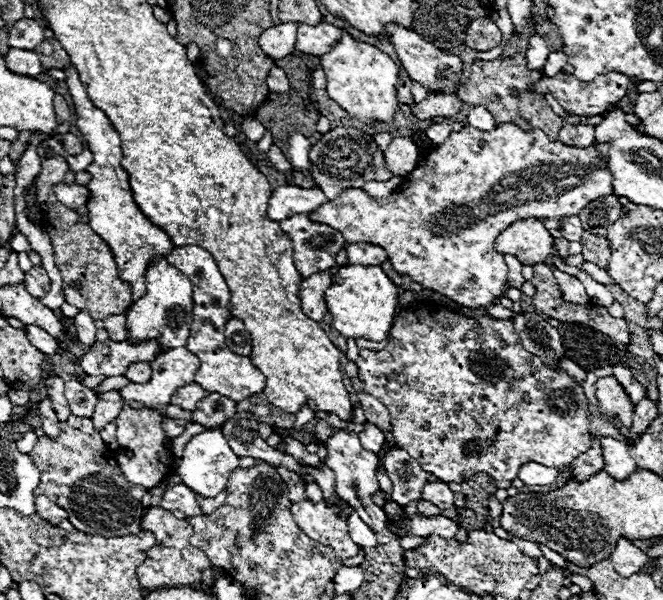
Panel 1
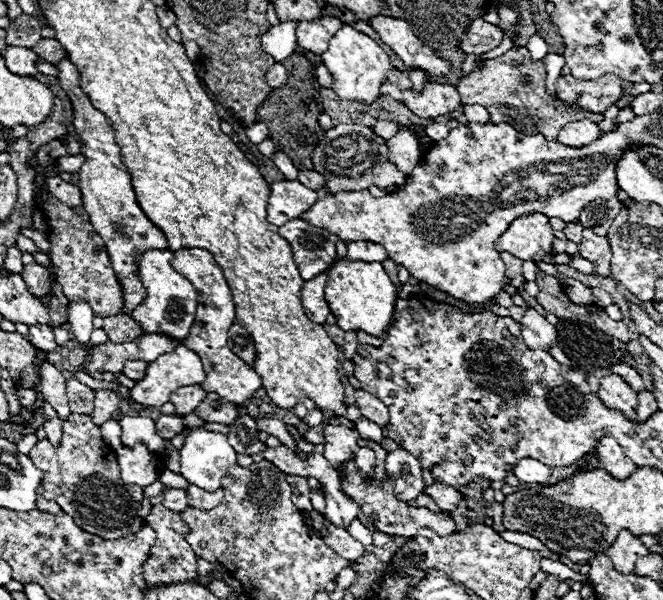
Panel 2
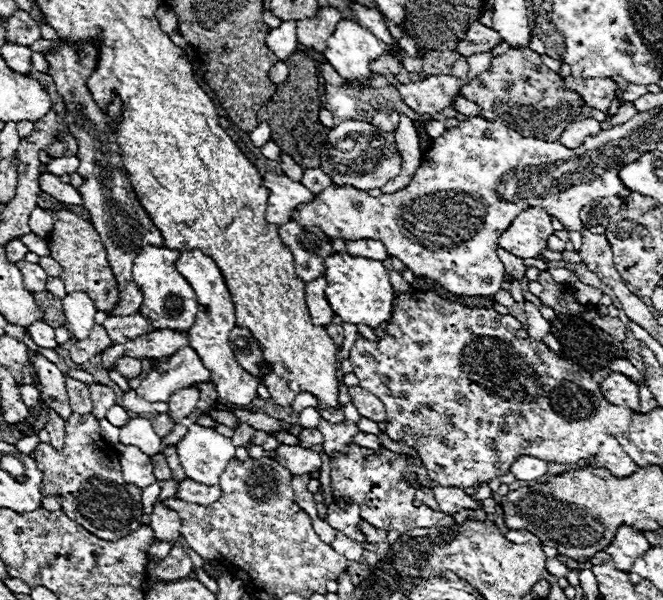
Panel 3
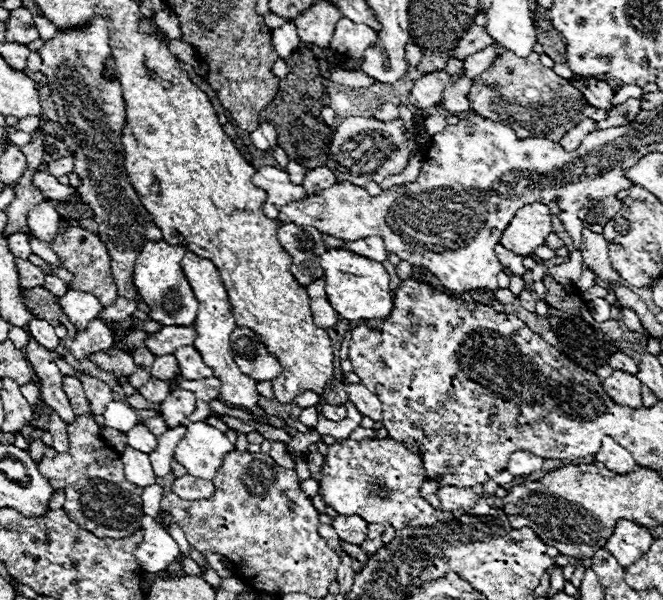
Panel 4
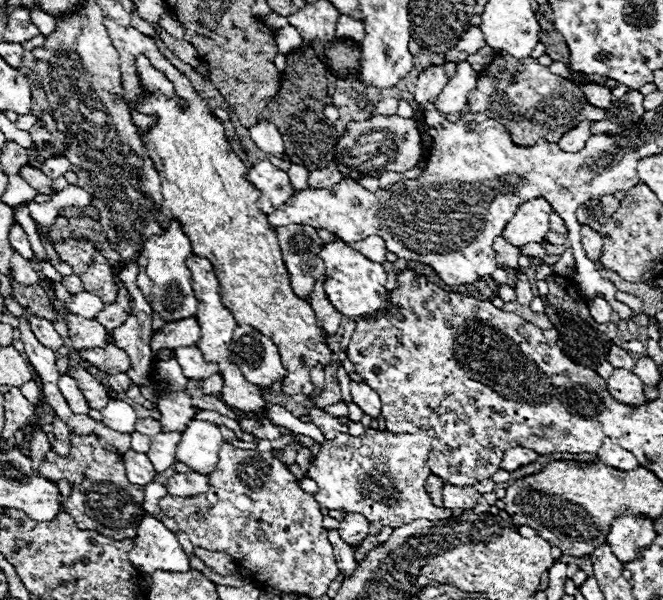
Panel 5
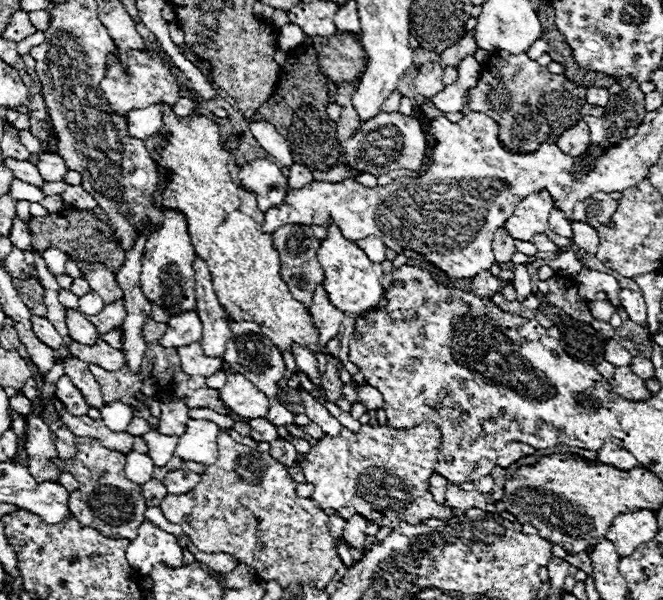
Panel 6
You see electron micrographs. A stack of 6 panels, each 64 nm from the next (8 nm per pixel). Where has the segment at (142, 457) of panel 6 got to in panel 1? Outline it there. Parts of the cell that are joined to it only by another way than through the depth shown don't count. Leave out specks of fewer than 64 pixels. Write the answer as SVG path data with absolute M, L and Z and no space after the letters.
M124 406L124 410L116 418L118 444L132 454L130 457L126 453L121 453L116 456L116 461L126 480L136 486L152 488L152 486L160 484L164 480L164 476L170 474L170 470L174 472L174 468L170 468L174 462L174 456L168 448L170 440L162 432L162 418L164 416L156 410L134 410L130 406Z

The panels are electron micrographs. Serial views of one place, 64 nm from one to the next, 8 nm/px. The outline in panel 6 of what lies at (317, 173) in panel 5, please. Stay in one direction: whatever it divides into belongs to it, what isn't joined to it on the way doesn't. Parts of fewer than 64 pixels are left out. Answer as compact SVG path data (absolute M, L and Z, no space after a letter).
M332 166L326 172L314 172L314 180L328 180L328 182L342 182L346 178L358 178L362 176L362 172L352 170L348 166Z

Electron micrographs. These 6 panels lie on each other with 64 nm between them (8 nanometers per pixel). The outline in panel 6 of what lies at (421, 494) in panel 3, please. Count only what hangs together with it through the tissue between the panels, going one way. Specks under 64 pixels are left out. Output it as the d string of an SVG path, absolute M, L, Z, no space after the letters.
M432 474L430 476L430 492L432 492L432 496L434 496L434 500L438 502L438 504L444 504L444 492L446 492L446 486L450 484L444 476L440 476L440 474Z

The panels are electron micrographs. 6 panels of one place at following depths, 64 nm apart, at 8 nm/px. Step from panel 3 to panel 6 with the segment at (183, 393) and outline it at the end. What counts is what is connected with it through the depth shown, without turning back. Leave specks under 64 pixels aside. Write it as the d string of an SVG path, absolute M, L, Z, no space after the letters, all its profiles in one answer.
M170 400L166 404L160 404L162 416L158 424L158 432L164 436L180 436L186 430L188 422L188 406L186 400Z

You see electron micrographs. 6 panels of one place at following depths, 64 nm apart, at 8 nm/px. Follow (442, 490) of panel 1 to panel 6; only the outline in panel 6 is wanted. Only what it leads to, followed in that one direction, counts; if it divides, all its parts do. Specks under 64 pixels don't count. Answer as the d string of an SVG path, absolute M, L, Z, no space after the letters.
M448 486L446 488L446 502L450 508L458 508L458 510L468 510L468 508L482 508L486 510L486 496L478 494L478 492L466 492L460 486Z

